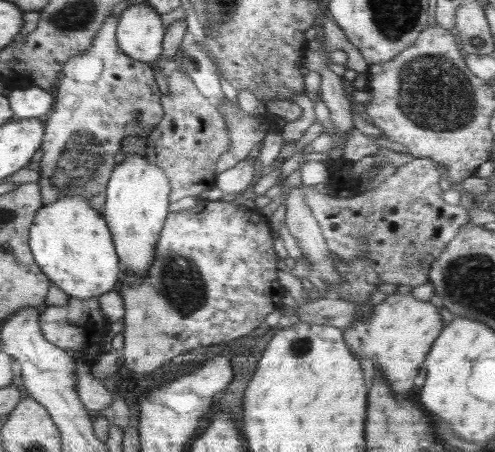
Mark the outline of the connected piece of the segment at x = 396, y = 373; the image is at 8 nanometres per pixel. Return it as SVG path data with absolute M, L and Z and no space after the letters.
M398 291L386 295L386 299L375 305L370 317L353 321L353 324L343 333L346 347L360 360L374 360L396 396L408 394L414 384L418 384L414 382L418 368L444 326L441 312L430 301L421 301L411 293Z

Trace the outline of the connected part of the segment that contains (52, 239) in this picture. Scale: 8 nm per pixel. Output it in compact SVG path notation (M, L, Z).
M62 197L56 203L44 204L30 229L29 248L50 282L69 297L99 297L114 290L120 280L120 258L108 223L102 213L93 210L81 197Z

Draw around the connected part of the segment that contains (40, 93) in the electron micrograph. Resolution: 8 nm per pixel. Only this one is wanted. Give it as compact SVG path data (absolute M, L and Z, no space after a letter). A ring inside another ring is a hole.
M38 86L11 89L7 98L13 108L14 117L18 119L38 119L42 114L53 110L55 100L50 91Z

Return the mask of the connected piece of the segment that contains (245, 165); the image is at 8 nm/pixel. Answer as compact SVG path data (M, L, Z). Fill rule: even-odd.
M254 152L244 158L240 164L234 165L214 175L214 185L220 188L224 199L236 197L239 192L249 188L254 176Z

